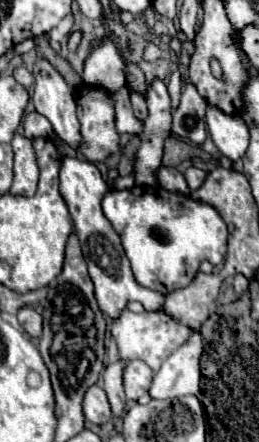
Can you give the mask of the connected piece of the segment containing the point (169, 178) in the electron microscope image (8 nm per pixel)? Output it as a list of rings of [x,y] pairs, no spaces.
[[[161,167],[157,173],[157,179],[159,179],[159,185],[165,187],[167,191],[177,191],[181,195],[189,195],[187,181],[175,167]]]

